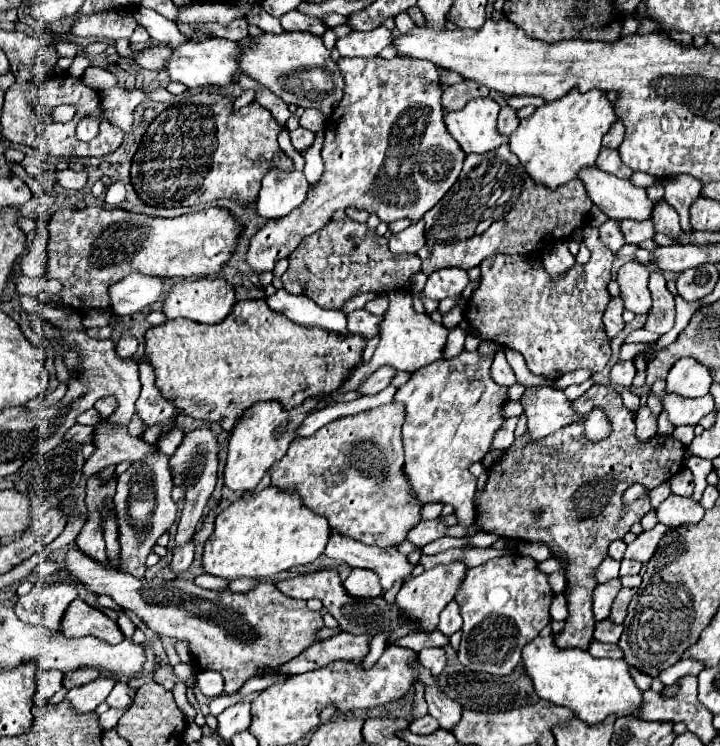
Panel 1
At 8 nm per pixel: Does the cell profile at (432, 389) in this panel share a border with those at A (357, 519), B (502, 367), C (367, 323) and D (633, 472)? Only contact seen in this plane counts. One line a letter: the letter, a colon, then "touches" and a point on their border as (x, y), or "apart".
A: touches (404, 454)
B: touches (494, 379)
C: apart
D: touches (474, 507)

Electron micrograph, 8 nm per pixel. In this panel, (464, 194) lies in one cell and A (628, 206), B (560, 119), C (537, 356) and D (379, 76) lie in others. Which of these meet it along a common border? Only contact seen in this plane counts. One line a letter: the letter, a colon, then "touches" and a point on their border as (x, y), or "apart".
A: touches (586, 190)
B: touches (529, 175)
C: touches (509, 254)
D: touches (448, 189)

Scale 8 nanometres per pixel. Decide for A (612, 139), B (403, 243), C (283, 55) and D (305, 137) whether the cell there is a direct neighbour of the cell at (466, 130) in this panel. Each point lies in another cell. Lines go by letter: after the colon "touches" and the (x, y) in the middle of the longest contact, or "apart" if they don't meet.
A: apart
B: apart
C: apart
D: apart

